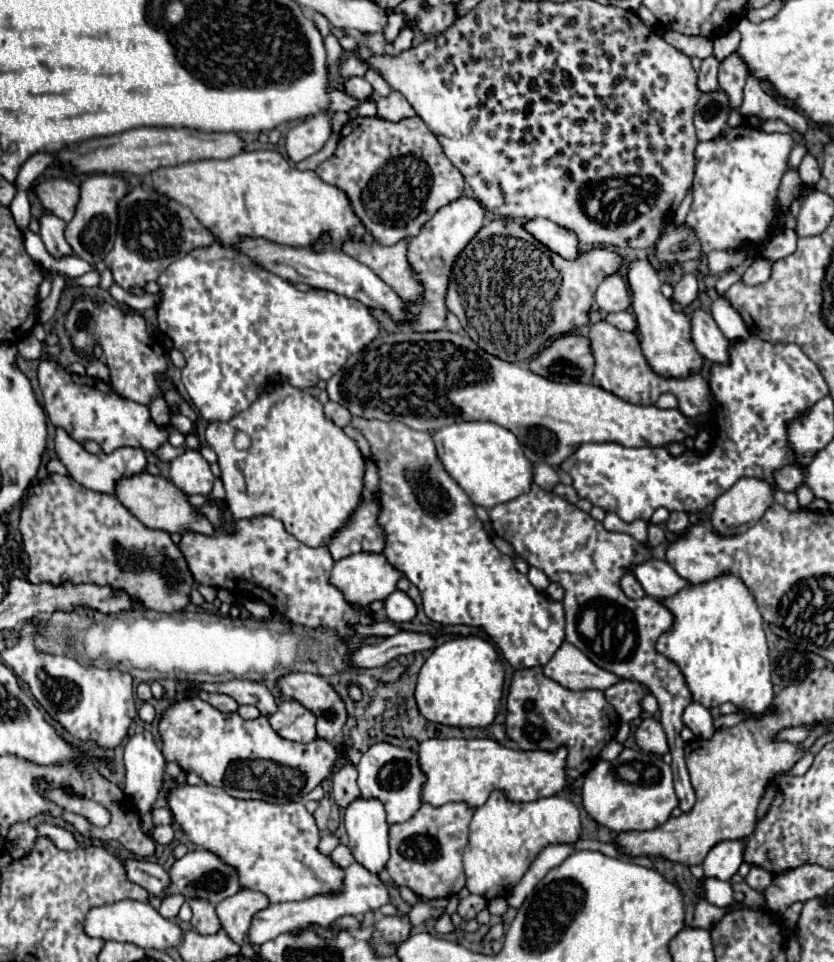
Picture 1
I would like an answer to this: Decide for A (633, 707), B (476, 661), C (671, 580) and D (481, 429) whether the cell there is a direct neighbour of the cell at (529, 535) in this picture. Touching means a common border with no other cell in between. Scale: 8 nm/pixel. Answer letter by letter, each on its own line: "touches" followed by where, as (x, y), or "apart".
A: touches (637, 681)
B: apart
C: touches (640, 561)
D: touches (512, 499)

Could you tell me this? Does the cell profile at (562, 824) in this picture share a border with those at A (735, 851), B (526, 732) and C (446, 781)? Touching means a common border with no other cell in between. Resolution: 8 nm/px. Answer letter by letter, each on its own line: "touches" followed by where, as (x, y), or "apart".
A: apart
B: apart
C: touches (513, 801)

